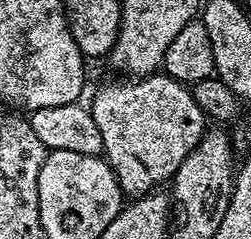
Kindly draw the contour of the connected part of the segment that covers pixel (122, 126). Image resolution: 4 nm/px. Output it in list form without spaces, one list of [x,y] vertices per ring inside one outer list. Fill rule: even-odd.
[[[157,71],[139,79],[124,79],[120,83],[108,83],[101,87],[92,97],[90,108],[94,123],[102,134],[103,156],[114,171],[125,198],[146,197],[163,183],[171,182],[172,176],[182,167],[182,159],[194,151],[194,147],[204,138],[206,118],[194,99],[191,88],[183,81]]]

